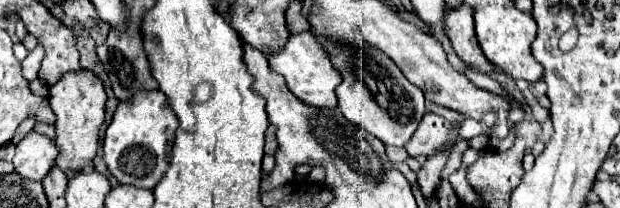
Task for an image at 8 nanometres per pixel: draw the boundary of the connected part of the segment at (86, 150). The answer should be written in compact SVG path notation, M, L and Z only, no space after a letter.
M84 70L66 74L50 88L50 108L56 116L56 166L68 176L92 166L98 150L98 132L104 124L104 104L106 92L102 82L94 74Z

